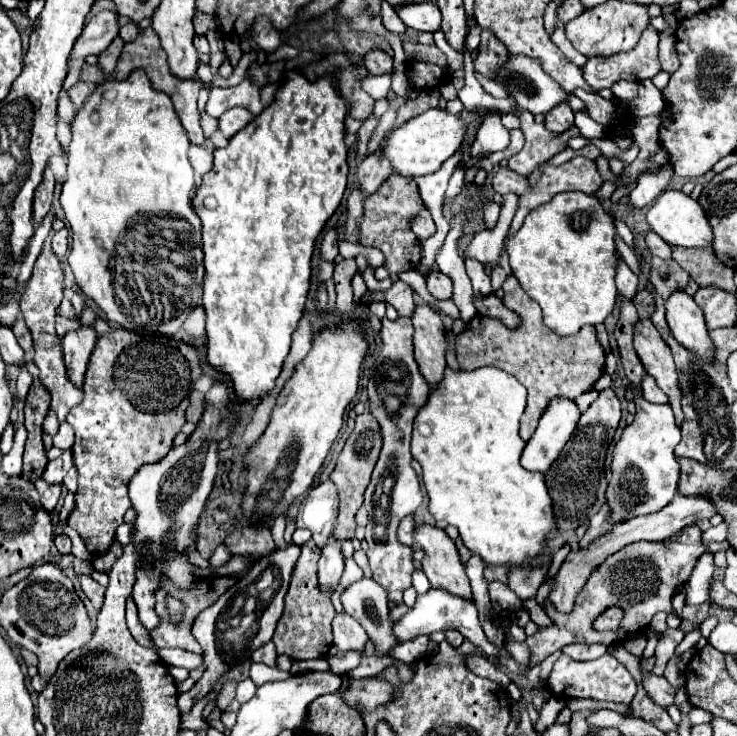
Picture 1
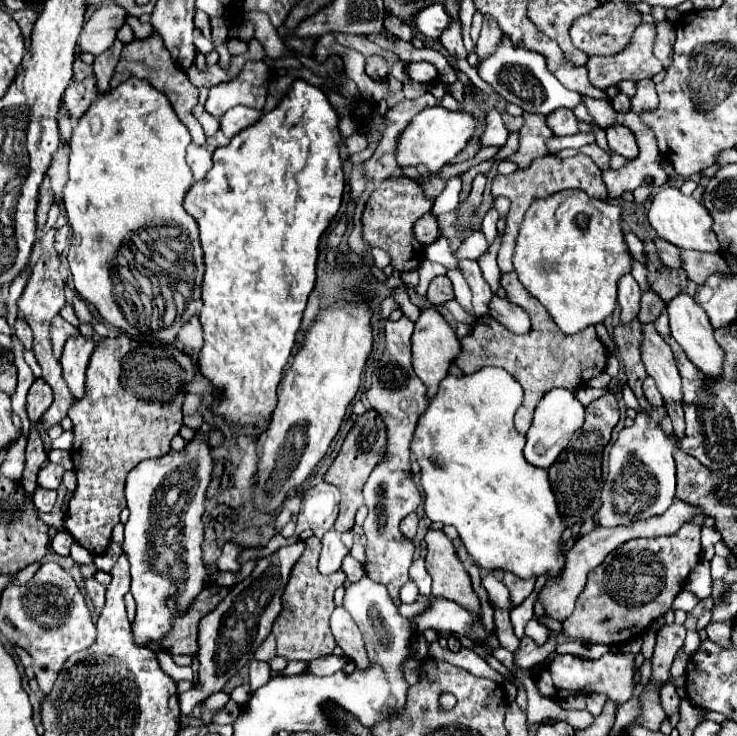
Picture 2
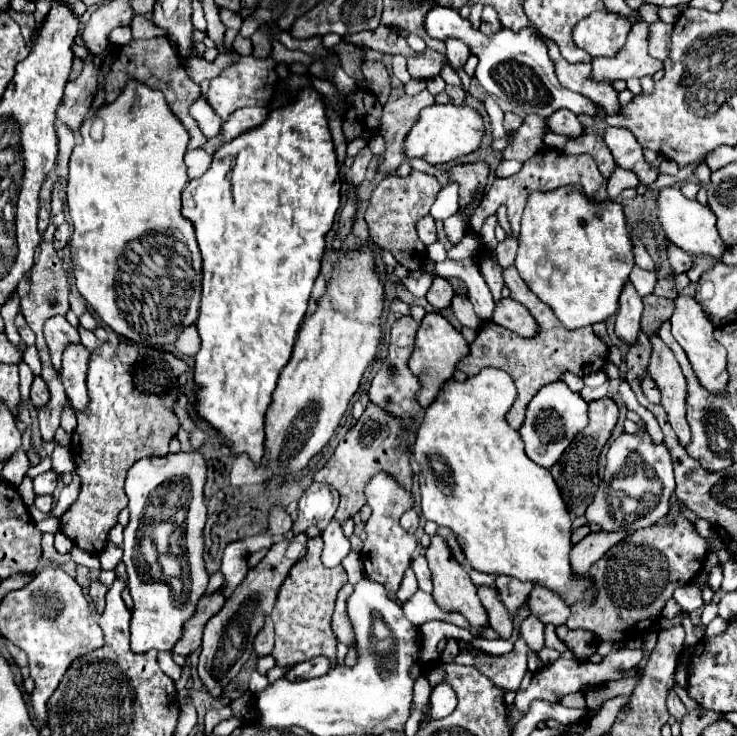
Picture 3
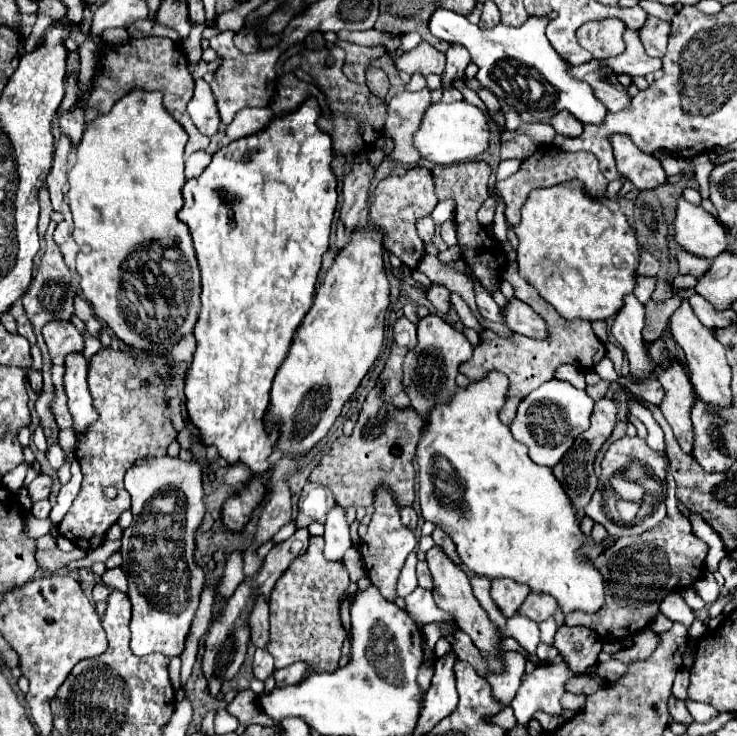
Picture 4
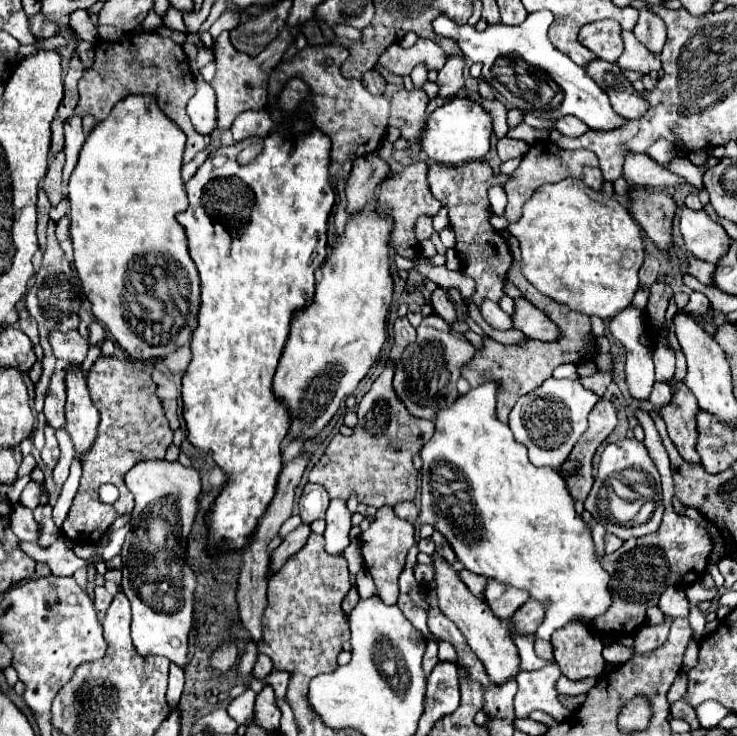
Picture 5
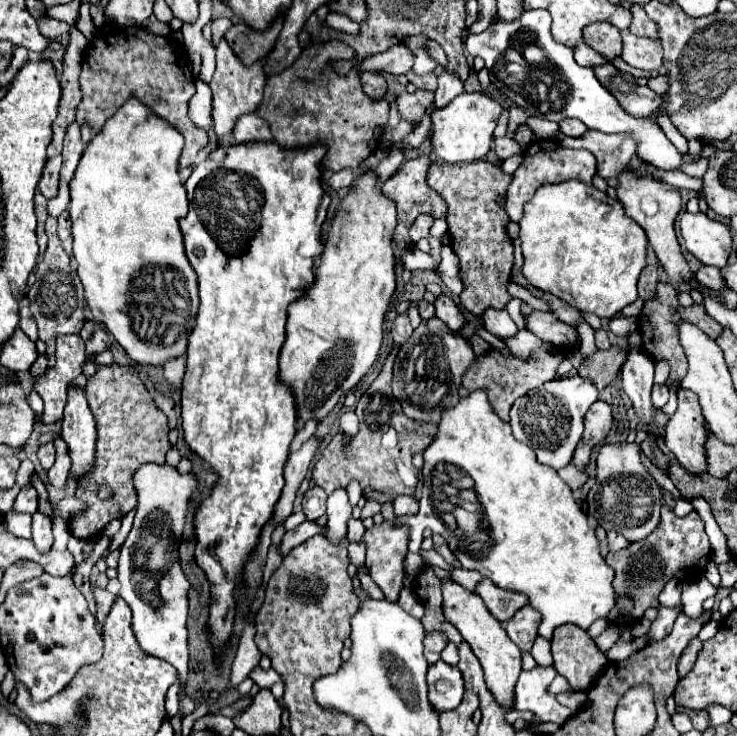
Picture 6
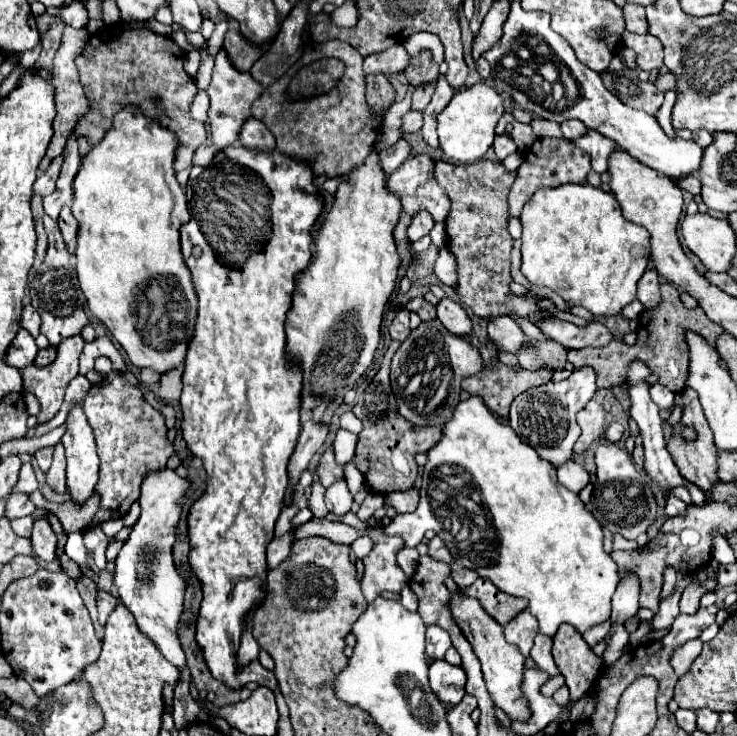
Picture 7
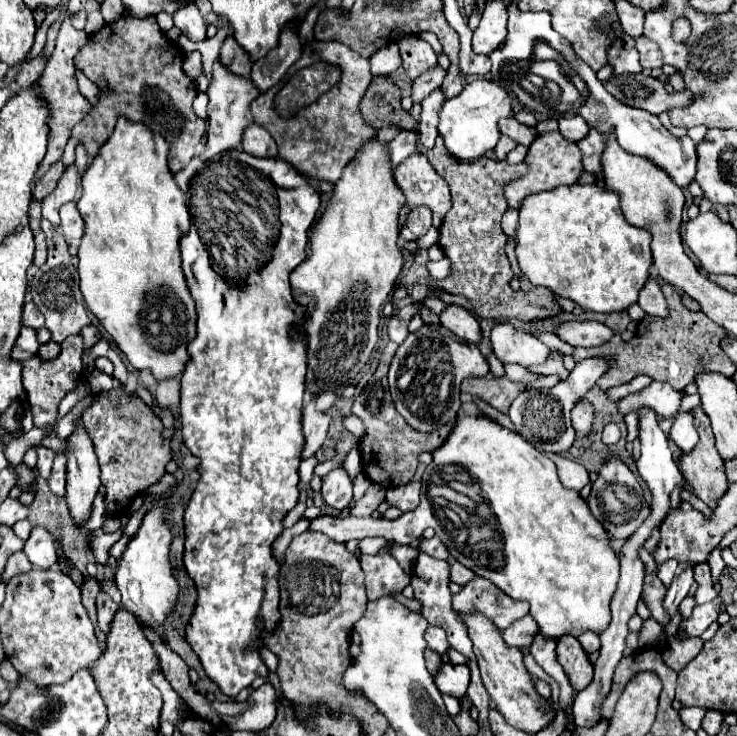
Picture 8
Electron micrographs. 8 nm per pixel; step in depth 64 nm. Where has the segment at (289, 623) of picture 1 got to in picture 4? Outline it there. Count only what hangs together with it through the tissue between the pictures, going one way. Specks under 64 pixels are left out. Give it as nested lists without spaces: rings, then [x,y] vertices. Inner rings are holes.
[[[310,536],[308,550],[302,556],[294,558],[290,568],[282,574],[282,578],[276,582],[276,586],[272,590],[272,600],[270,600],[270,644],[268,644],[266,650],[272,654],[276,670],[284,668],[284,666],[290,666],[298,660],[314,664],[318,672],[334,670],[338,666],[342,642],[348,638],[348,634],[346,634],[346,630],[342,628],[342,622],[340,622],[338,600],[346,592],[350,580],[348,580],[348,572],[346,572],[342,562],[326,562],[324,560],[322,548],[324,548],[324,540],[320,536]]]

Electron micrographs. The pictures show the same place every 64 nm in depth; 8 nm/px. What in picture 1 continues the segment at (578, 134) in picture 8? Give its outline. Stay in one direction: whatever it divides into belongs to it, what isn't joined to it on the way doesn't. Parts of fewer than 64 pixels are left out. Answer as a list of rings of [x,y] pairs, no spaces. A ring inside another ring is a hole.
[[[558,104],[556,108],[552,108],[552,112],[548,112],[544,124],[546,124],[548,130],[552,130],[552,132],[556,132],[556,134],[566,132],[570,126],[574,126],[572,108],[570,108],[568,104]]]

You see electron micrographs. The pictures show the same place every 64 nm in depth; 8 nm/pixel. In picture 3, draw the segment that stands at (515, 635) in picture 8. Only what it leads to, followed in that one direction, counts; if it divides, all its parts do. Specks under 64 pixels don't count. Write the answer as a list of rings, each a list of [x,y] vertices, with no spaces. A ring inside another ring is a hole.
[[[534,586],[534,590],[528,596],[528,604],[530,604],[530,610],[538,614],[538,618],[544,624],[558,626],[558,624],[564,624],[570,616],[570,606],[564,604],[564,600],[556,592],[544,586]]]

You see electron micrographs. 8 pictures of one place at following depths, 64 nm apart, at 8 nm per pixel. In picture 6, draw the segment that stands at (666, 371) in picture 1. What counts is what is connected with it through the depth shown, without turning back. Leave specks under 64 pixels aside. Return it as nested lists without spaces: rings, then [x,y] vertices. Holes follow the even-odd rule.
[[[684,390],[684,396],[678,396],[678,410],[666,424],[666,446],[688,472],[698,474],[706,472],[704,442],[704,416],[698,406],[698,396]]]

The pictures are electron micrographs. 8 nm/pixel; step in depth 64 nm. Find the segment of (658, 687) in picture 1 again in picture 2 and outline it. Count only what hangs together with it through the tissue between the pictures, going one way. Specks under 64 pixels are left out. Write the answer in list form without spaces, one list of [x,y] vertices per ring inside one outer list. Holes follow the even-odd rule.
[[[668,682],[664,684],[664,688],[660,688],[660,704],[664,708],[664,712],[670,716],[672,712],[678,712],[678,704],[680,704],[680,696],[676,694],[676,688]]]

